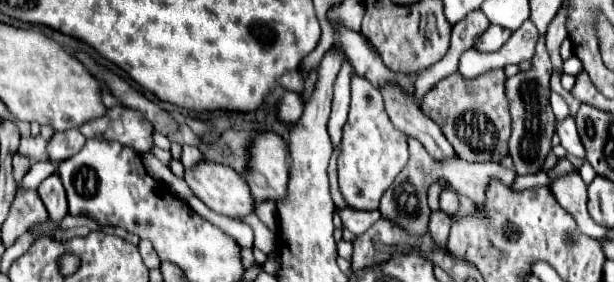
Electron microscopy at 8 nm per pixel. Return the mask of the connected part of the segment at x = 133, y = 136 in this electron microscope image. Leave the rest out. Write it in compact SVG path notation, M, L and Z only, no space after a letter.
M115 106L107 110L105 116L85 122L83 126L79 126L79 132L85 138L103 138L121 142L123 146L133 148L139 154L149 152L149 148L153 146L151 140L153 126L145 120L143 114L125 106Z

